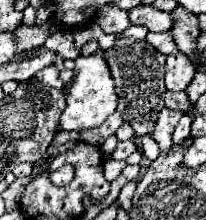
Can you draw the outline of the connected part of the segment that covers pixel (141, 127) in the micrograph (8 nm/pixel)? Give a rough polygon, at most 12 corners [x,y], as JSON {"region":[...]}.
{"region":[[145,39],[105,51],[117,111],[137,137],[165,107],[165,55]]}

